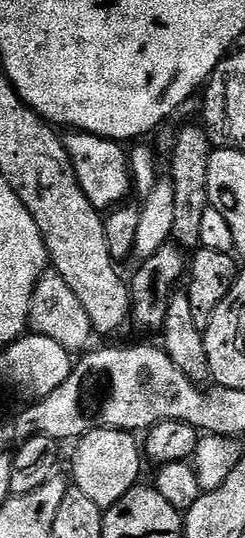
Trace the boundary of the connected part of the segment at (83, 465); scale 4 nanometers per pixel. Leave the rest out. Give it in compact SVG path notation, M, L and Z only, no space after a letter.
M96 429L89 431L83 435L81 439L77 440L74 451L74 479L72 475L73 486L80 489L81 492L94 501L100 508L111 507L116 501L120 501L120 497L124 497L124 493L128 493L134 487L139 486L140 479L138 474L142 471L142 463L144 464L144 451L138 443L133 434L128 431L121 431L120 429Z

